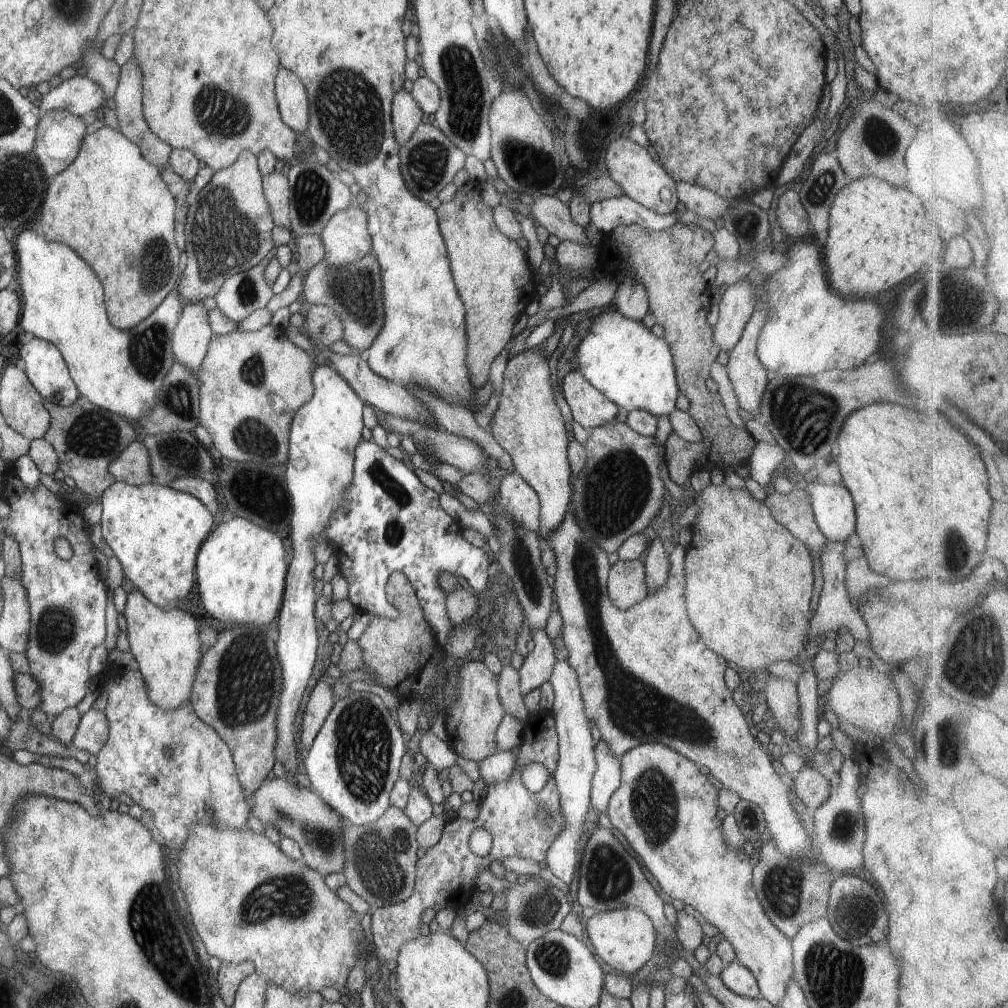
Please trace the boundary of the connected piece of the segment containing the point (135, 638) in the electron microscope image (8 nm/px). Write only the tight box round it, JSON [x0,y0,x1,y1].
[123,588,203,711]

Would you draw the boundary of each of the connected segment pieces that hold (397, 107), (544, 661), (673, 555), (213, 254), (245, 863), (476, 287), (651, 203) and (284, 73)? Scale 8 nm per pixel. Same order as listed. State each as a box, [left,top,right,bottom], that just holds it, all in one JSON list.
[[390,88,425,146],[518,629,556,694],[542,503,814,863],[175,151,273,303],[175,823,365,993],[436,179,536,390],[604,136,678,215],[274,64,308,134]]

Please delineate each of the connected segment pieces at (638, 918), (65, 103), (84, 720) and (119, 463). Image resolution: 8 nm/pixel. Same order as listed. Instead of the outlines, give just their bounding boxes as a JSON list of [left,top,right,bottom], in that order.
[[586,907,656,974],[38,75,107,116],[72,709,108,755],[108,441,153,486]]

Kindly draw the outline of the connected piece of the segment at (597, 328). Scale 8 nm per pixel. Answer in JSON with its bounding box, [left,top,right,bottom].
[575,306,678,417]

